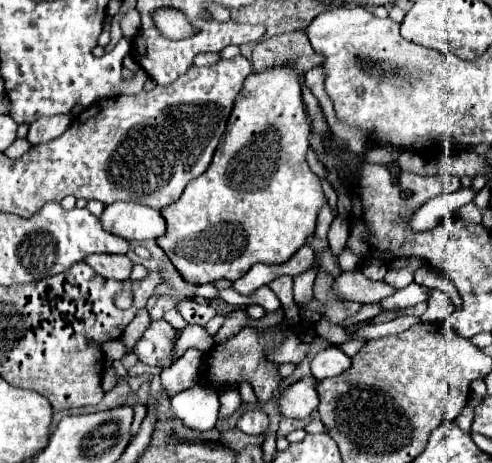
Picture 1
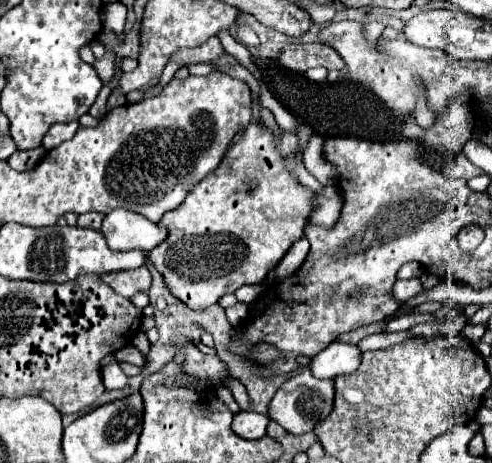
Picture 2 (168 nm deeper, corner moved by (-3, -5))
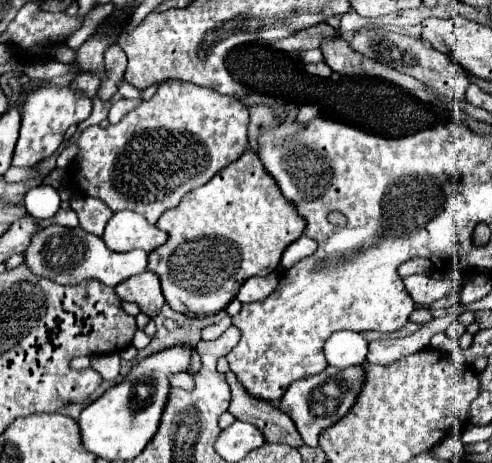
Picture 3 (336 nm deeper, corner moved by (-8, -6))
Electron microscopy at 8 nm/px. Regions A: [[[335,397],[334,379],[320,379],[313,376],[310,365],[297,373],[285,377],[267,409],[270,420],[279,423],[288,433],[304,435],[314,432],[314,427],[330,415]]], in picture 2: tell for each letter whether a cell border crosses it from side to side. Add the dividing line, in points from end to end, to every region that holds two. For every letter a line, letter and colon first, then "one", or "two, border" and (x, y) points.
A: one

